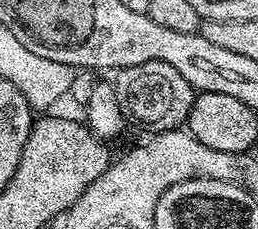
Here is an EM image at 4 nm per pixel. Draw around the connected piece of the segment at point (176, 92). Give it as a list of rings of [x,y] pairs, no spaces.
[[[160,61],[137,63],[137,67],[120,69],[114,74],[113,84],[124,118],[144,125],[151,133],[164,133],[186,126],[197,96],[197,90],[187,82],[185,75],[181,75],[181,71],[177,71],[177,67],[169,67],[169,63]]]

